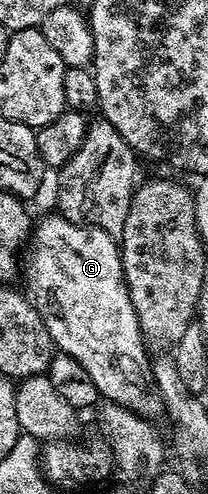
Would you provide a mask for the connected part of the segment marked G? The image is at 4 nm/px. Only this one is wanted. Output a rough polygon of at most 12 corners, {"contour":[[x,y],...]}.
{"contour":[[54,214],[23,260],[54,345],[98,393],[162,415],[103,230]]}

